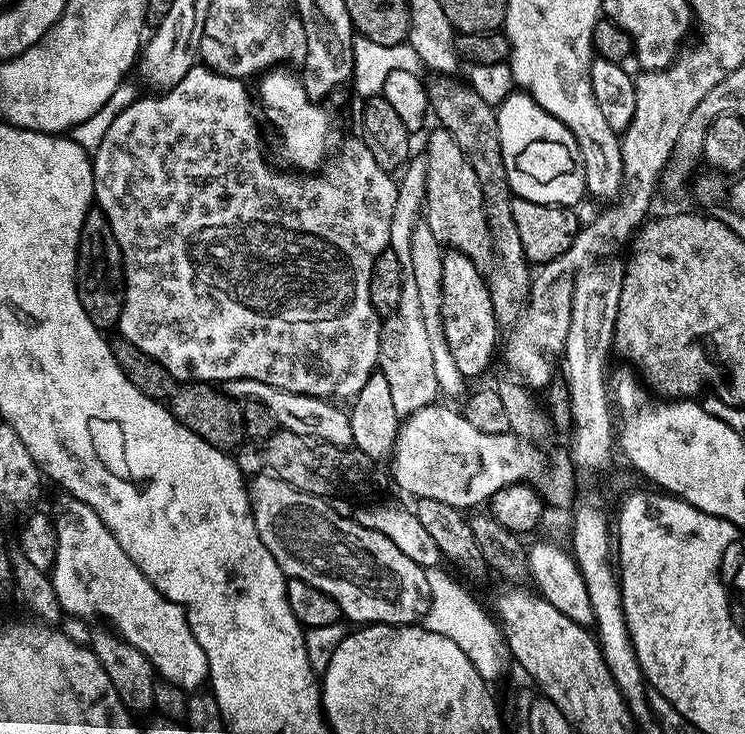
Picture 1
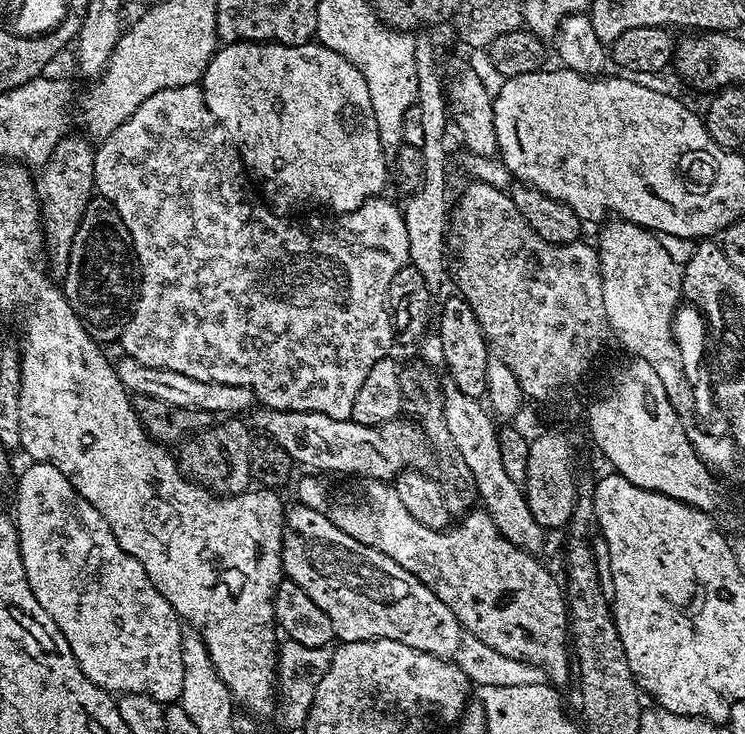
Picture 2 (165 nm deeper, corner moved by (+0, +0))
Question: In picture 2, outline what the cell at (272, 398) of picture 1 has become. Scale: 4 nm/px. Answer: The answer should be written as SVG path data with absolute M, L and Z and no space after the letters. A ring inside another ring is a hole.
M121 355L119 359L115 361L116 373L129 394L149 395L150 398L156 398L174 407L192 408L195 411L208 411L213 414L244 414L240 412L247 413L257 403L256 395L249 388L218 382L198 382L198 378L186 378L186 374L178 374L178 370L146 366L125 355Z

